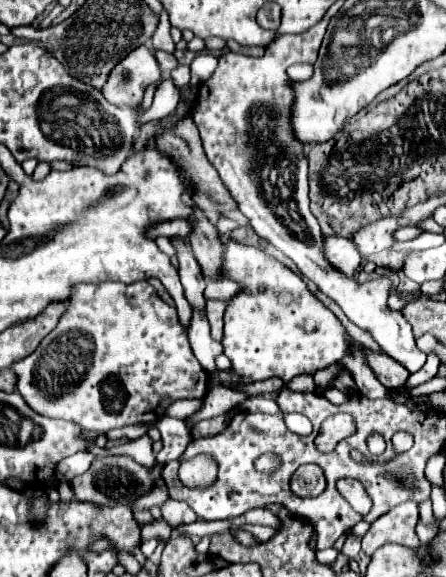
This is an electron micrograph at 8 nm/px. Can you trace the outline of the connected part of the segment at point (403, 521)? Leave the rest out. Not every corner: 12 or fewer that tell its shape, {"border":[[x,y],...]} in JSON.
{"border":[[404,502],[370,524],[364,554],[384,544],[420,548],[418,504]]}

